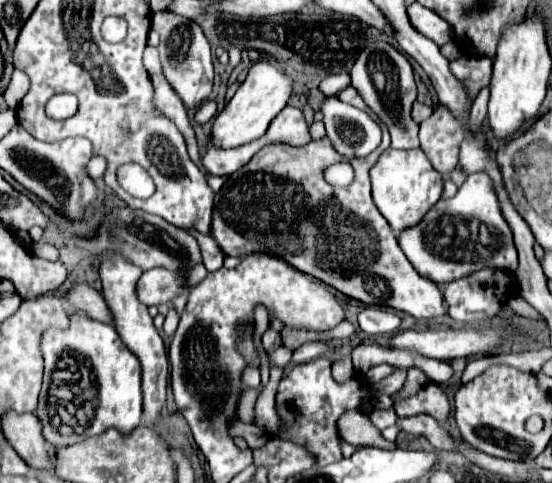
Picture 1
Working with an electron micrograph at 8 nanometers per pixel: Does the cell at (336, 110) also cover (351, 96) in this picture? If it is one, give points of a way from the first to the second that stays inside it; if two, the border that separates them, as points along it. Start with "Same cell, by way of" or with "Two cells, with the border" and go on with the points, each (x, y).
Two cells, with the border (337, 96), (343, 103), (353, 105), (365, 111), (374, 121), (379, 122)

